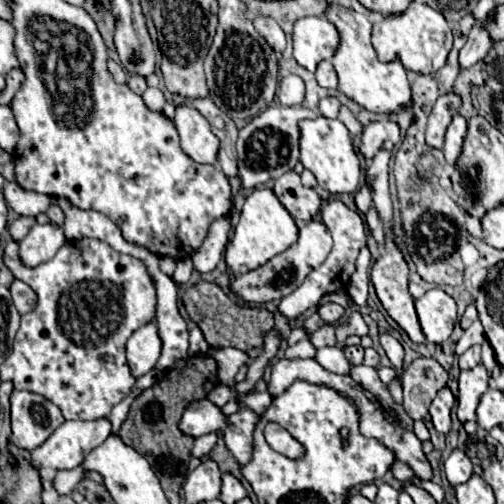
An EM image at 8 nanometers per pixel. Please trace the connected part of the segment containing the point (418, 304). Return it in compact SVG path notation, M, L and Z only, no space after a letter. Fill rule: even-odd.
M441 288L427 290L419 300L415 300L415 310L427 342L439 344L451 336L457 322L457 306Z

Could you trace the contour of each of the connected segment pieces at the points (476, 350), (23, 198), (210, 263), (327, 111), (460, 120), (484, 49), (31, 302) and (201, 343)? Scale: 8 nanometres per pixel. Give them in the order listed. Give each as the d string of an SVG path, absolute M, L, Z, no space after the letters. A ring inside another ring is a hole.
M473 346L473 348L469 348L465 354L459 356L459 368L461 368L461 370L465 370L465 368L475 368L479 362L481 362L481 346Z
M5 184L3 186L3 196L7 206L11 206L19 216L37 216L41 212L47 212L49 206L53 204L49 196L39 194L39 192L27 192L19 188L17 184Z
M231 218L215 220L209 226L209 234L207 234L205 242L191 256L193 264L199 272L211 272L219 264L219 260L223 256L223 250L225 250L225 244L227 244L229 230L231 230Z
M323 98L321 102L319 102L319 110L321 110L321 114L323 116L327 116L327 118L337 118L337 112L339 112L339 106L341 106L341 102L337 100L337 98Z
M457 114L453 118L453 122L451 122L451 126L447 128L445 146L443 146L443 154L445 154L445 158L447 158L449 164L455 164L457 162L457 156L461 154L465 132L467 132L467 120Z
M477 20L469 32L465 46L459 50L459 66L469 68L469 66L477 64L489 52L491 46L493 46L493 40L489 38L485 20Z
M15 280L9 290L11 290L13 302L15 302L19 314L27 314L27 312L31 312L31 310L35 308L35 304L37 304L37 294L35 294L25 282Z
M193 328L189 336L189 354L207 354L207 342L201 334L201 328Z

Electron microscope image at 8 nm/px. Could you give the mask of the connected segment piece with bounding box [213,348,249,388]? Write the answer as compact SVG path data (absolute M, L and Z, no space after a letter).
M221 348L217 354L213 354L213 358L217 360L217 378L221 384L225 386L235 386L235 374L237 370L249 360L245 352L235 350L235 348Z

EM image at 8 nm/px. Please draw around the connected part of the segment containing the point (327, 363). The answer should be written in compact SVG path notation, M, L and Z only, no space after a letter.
M319 348L315 360L329 372L333 374L343 374L347 376L351 372L351 364L347 362L345 354L339 348Z

